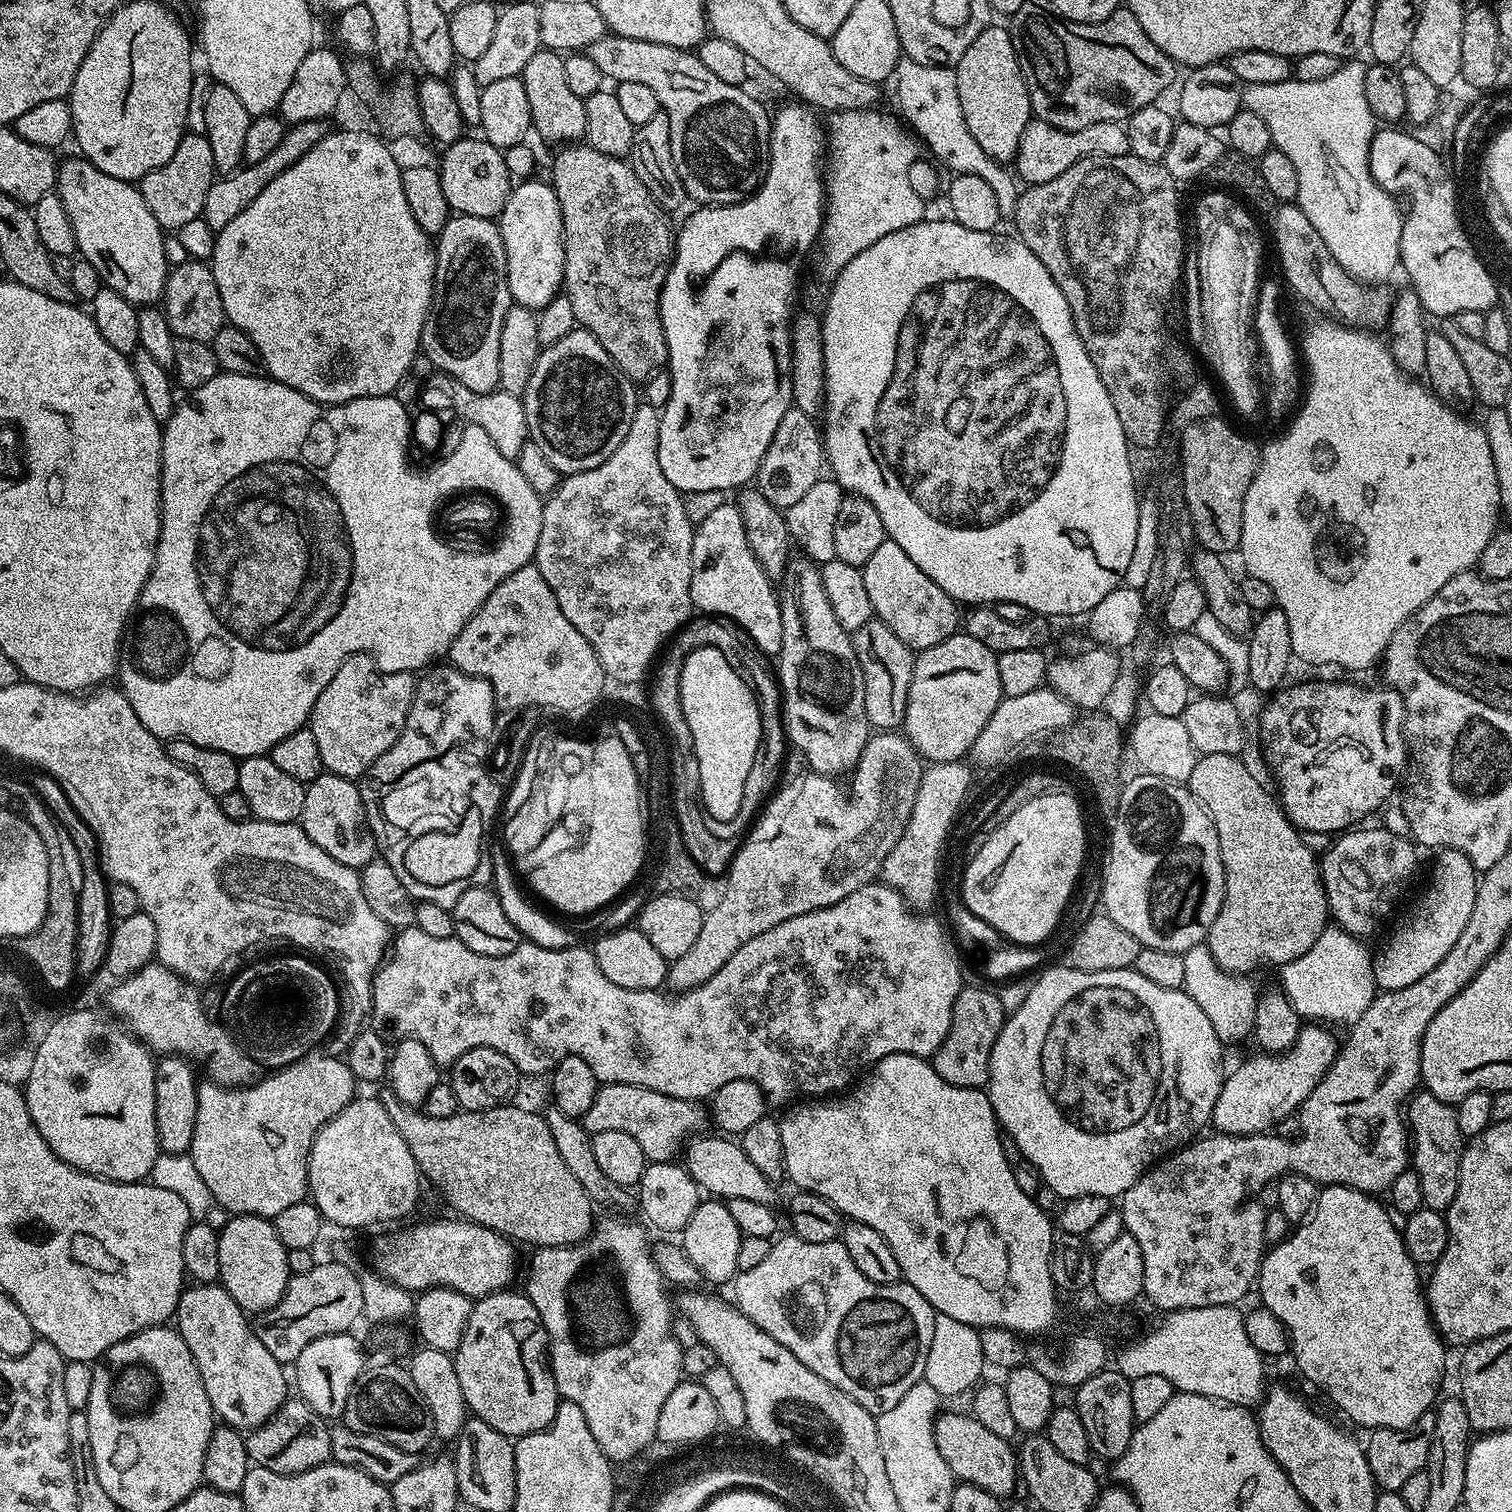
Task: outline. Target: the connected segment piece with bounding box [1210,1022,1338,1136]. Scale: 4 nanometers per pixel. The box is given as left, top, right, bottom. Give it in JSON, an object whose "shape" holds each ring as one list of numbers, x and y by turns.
{"shape":[[1316,1022,1305,1023,1294,1046,1287,1052,1252,1056,1233,1072,1231,1069,1225,1075,1218,1102,1214,1102,1211,1127,1225,1136,1254,1136,1267,1133,1287,1116,1299,1113,1308,1095,1336,1060,1338,1040,1336,1044,1336,1036,1331,1030]]}

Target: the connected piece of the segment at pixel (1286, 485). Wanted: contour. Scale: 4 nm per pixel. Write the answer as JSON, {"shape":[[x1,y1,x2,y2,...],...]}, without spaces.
{"shape":[[1316,318,1316,321,1305,330,1304,337,1298,340,1298,352,1302,357,1303,371,1306,373,1306,387,1302,392,1302,403,1295,409,1290,423,1284,429,1289,428,1277,440,1270,441,1266,446,1263,445,1260,453,1260,465,1254,474,1254,482,1250,482,1250,490,1246,490,1244,509,1242,510,1242,538,1238,549,1238,556,1244,559,1245,569,1243,571,1247,575,1260,578,1263,582,1266,582,1273,590,1275,603,1286,614,1286,622,1290,622,1290,642,1292,643,1293,657,1297,661,1305,660,1308,664,1329,664,1332,668,1349,668,1352,672,1360,672,1363,668,1370,667,1375,660,1377,663,1383,657,1384,651,1388,649,1390,638,1394,638,1394,634,1400,629,1402,622,1409,620,1420,607,1426,602,1430,602,1430,598,1434,598,1434,594,1438,594,1438,590,1442,590,1442,586,1446,586,1446,582,1450,582,1450,578,1475,569,1479,565,1482,550,1486,550,1490,538,1498,530,1499,524,1496,523,1501,523,1502,520,1500,499,1498,498,1498,477,1494,474,1494,458,1490,458,1490,442,1486,442,1483,427,1477,421,1475,424,1474,421,1467,420,1464,417,1467,415,1463,411,1443,404,1432,393,1431,388,1425,386,1419,379,1407,376,1394,362,1387,343,1381,337,1379,340,1376,336,1379,335,1368,330,1361,330,1355,326,1339,323,1331,318]]}

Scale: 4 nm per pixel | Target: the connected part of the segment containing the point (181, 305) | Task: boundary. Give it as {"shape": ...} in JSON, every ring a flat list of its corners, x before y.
{"shape":[[185,259,185,264,180,264,168,273,168,281,164,287,162,307,166,314,166,322,170,322,170,330,179,339,193,340,194,342,206,342,211,344,214,334,222,330,226,323,224,307,222,306,222,294,218,294,218,282,214,282,214,274,211,267,203,260]]}

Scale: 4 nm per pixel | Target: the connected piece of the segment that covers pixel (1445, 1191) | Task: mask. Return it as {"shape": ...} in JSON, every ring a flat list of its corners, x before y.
{"shape":[[1420,1090,1406,1105,1406,1123,1410,1129,1410,1168,1418,1174,1422,1185,1424,1207,1447,1213,1454,1194,1458,1194,1458,1170,1466,1143,1466,1137,1458,1130,1455,1107,1434,1098,1427,1090]]}

